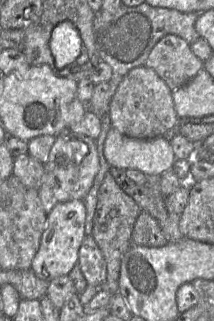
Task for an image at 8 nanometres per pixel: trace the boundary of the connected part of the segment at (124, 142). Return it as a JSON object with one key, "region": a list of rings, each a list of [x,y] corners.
{"region":[[[111,128],[104,143],[104,155],[112,167],[138,169],[145,175],[161,175],[172,168],[176,157],[164,136],[136,139]]]}

